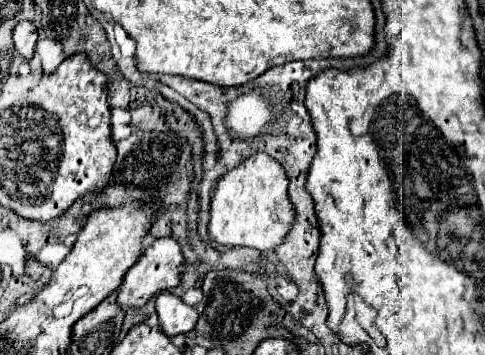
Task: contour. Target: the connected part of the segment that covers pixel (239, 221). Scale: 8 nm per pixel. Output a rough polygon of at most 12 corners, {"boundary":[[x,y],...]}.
{"boundary":[[252,152],[216,180],[208,236],[268,252],[294,222],[288,176]]}

